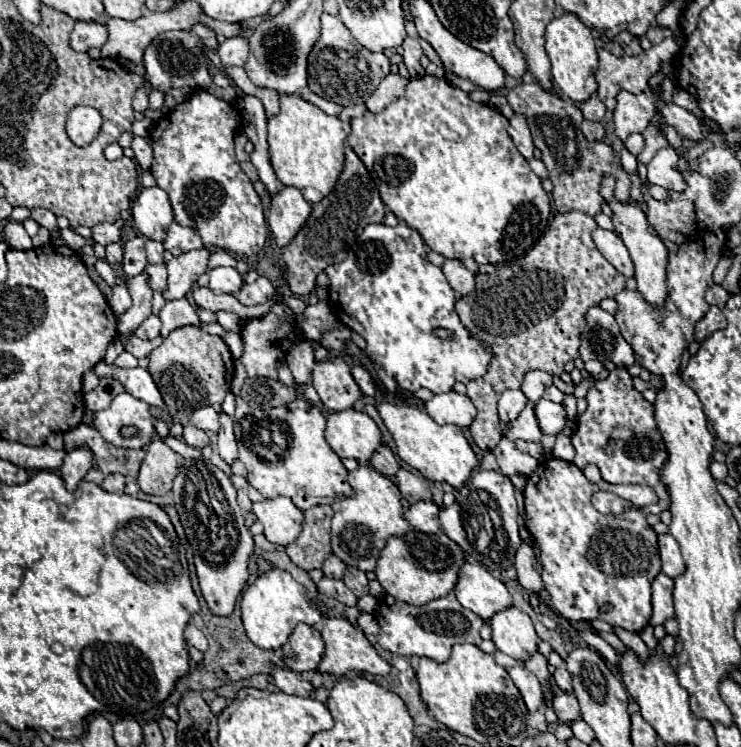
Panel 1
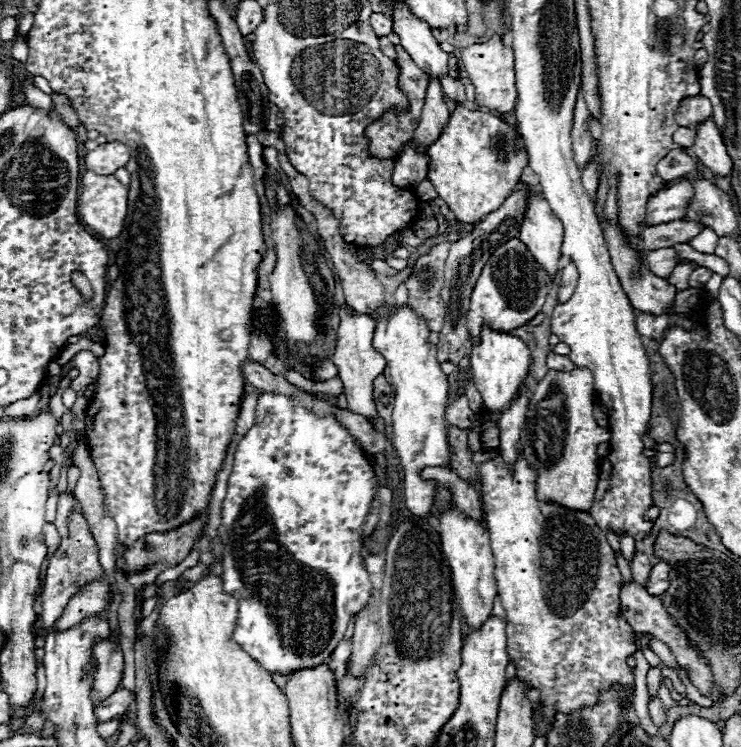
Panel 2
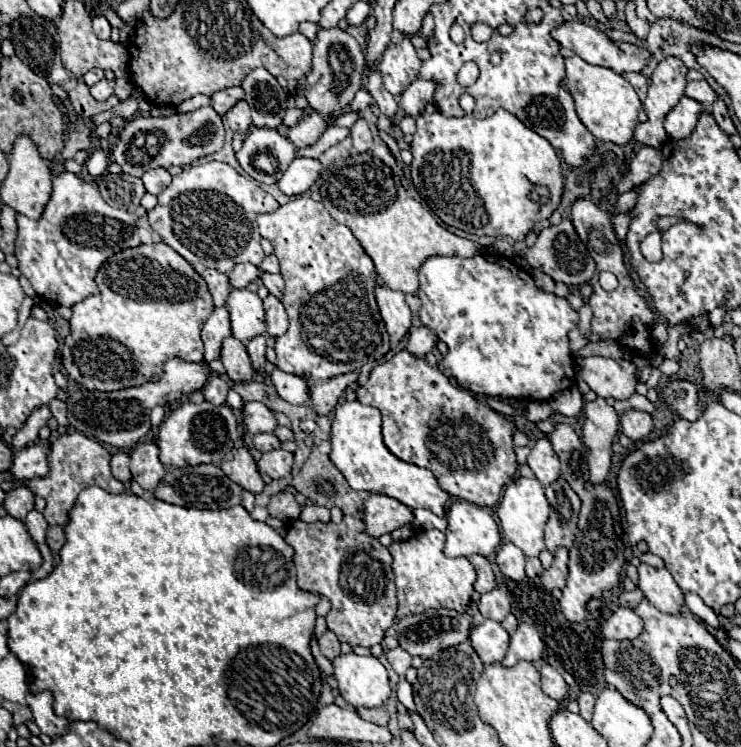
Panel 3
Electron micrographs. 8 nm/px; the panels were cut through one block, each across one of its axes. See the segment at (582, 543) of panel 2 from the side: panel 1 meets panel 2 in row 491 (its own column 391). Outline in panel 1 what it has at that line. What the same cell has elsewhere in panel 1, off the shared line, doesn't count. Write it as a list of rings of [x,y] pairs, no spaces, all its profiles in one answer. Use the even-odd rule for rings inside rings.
[[[362,464],[354,472],[348,472],[348,482],[356,492],[356,498],[340,498],[332,504],[332,552],[344,564],[368,572],[374,570],[386,540],[390,536],[404,536],[410,530],[410,524],[402,516],[404,508],[400,504],[400,490],[388,476],[380,474],[370,464]]]

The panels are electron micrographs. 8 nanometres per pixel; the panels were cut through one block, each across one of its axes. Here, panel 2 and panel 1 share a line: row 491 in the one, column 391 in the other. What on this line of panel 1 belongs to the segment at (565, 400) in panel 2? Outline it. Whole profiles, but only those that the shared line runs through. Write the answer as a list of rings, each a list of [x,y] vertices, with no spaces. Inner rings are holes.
[[[410,530],[402,538],[390,538],[386,542],[376,562],[374,574],[382,588],[396,600],[408,602],[412,606],[424,606],[426,602],[452,592],[460,564],[464,564],[464,552],[444,532],[424,534]]]

